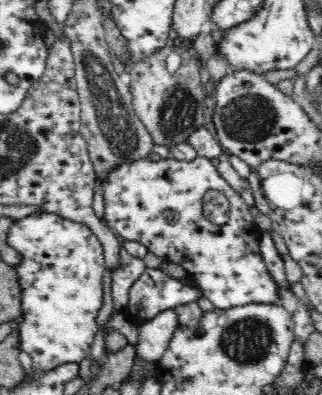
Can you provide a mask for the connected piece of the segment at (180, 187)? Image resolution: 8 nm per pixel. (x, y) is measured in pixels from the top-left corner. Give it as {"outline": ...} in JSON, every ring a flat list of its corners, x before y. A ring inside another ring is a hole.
{"outline":[[197,156,193,161,179,161,175,158,165,158,152,161,149,158,131,161,117,165,105,177,105,182,99,182,104,197,104,219,106,226,111,228,121,239,138,241,148,251,166,261,183,266,188,278,203,290,207,298,217,309,231,309,248,304,281,305,281,294,276,281,272,280,268,265,260,250,261,230,249,213,250,206,221,177,213,162],[209,190,223,192,230,203,231,217,225,225,215,225,205,217,202,210,202,197]]}

